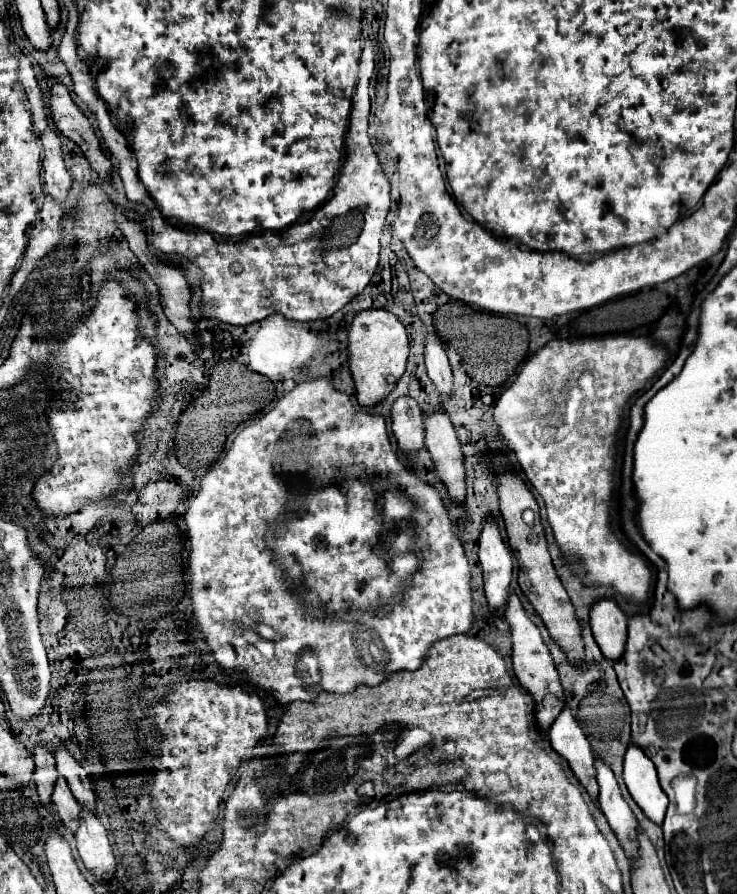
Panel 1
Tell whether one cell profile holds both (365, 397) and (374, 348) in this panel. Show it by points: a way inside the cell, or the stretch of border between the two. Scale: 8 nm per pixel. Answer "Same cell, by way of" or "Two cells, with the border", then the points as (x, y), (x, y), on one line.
Same cell, by way of (376, 374)

